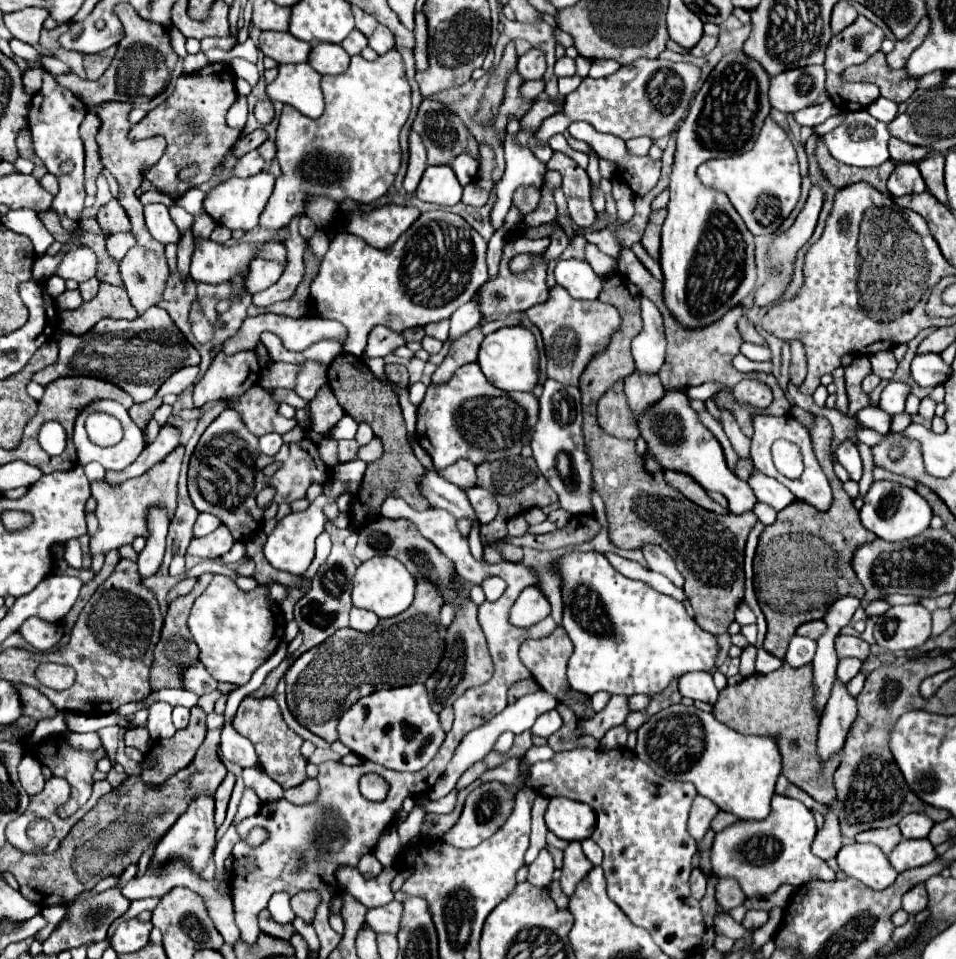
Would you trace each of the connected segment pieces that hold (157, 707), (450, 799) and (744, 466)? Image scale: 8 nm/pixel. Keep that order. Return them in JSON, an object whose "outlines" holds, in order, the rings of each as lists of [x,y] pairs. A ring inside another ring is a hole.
{"outlines":[[[[154,702],[148,708],[148,722],[146,728],[150,730],[150,736],[154,740],[162,738],[172,738],[176,734],[176,728],[172,724],[172,706],[166,702]]],[[[452,790],[448,796],[444,796],[444,798],[440,798],[440,800],[436,800],[436,802],[432,802],[432,800],[426,800],[426,802],[422,802],[422,804],[418,804],[420,808],[424,808],[428,814],[450,814],[452,810],[454,810],[454,806],[456,806],[456,790]]],[[[738,458],[738,464],[736,464],[734,474],[736,474],[740,480],[746,482],[746,480],[752,476],[752,472],[754,472],[754,468],[752,468],[752,460],[748,460],[748,458]]]]}

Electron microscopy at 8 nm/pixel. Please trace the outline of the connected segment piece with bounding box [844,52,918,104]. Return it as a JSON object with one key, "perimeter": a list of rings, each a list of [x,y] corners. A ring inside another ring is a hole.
{"perimeter":[[[876,52],[864,64],[850,66],[844,72],[844,80],[848,82],[872,82],[880,88],[882,96],[900,104],[906,102],[916,90],[916,82],[906,76],[906,70],[890,70],[886,66],[884,52]]]}

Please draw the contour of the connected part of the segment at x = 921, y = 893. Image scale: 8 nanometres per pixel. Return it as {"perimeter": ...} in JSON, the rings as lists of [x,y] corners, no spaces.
{"perimeter":[[[918,884],[918,886],[914,886],[912,890],[908,890],[908,894],[904,894],[902,908],[904,908],[908,914],[916,916],[916,914],[922,912],[926,906],[928,906],[928,894],[926,894],[924,884]]]}

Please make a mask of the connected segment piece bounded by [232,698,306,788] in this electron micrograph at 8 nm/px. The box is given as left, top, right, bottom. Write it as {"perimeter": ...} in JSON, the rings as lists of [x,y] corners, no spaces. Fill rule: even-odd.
{"perimeter":[[[244,698],[232,720],[232,726],[238,734],[246,736],[254,744],[256,754],[266,768],[266,774],[282,788],[294,788],[306,780],[306,758],[300,754],[300,746],[304,740],[284,722],[278,702],[274,698]]]}

